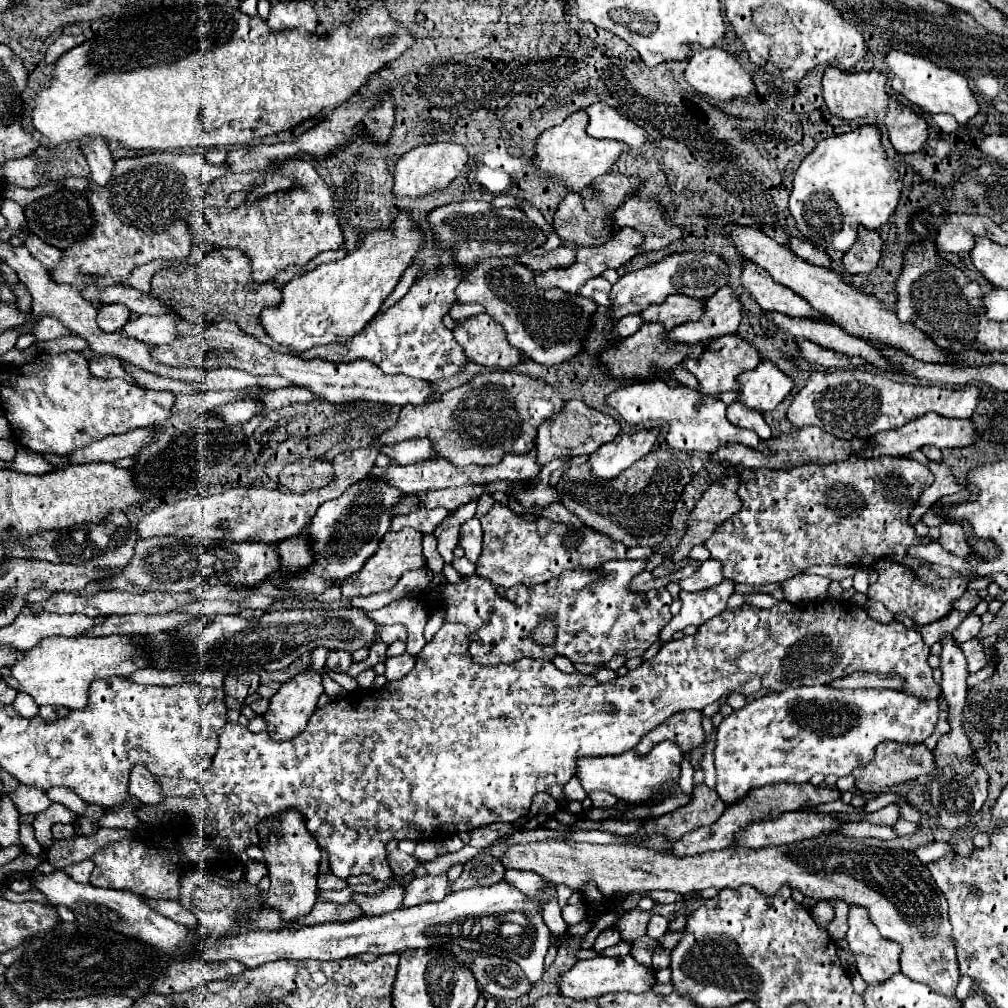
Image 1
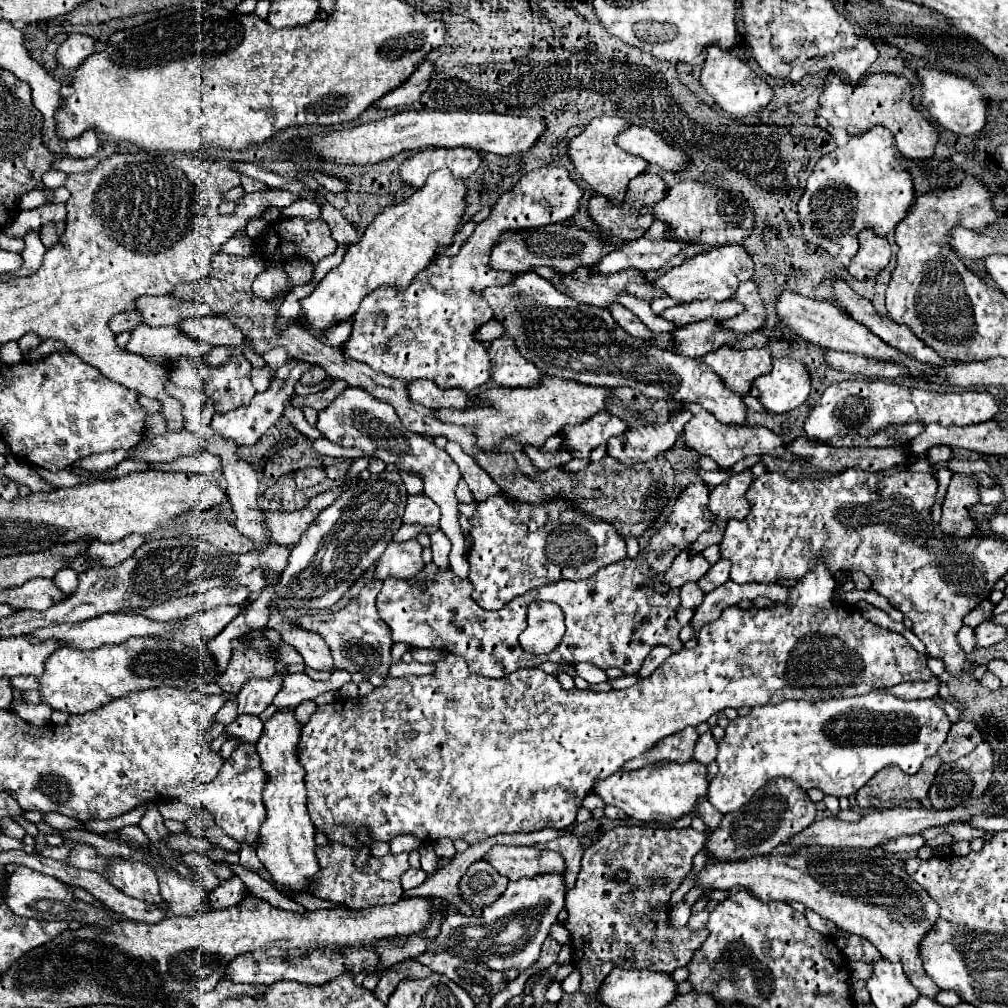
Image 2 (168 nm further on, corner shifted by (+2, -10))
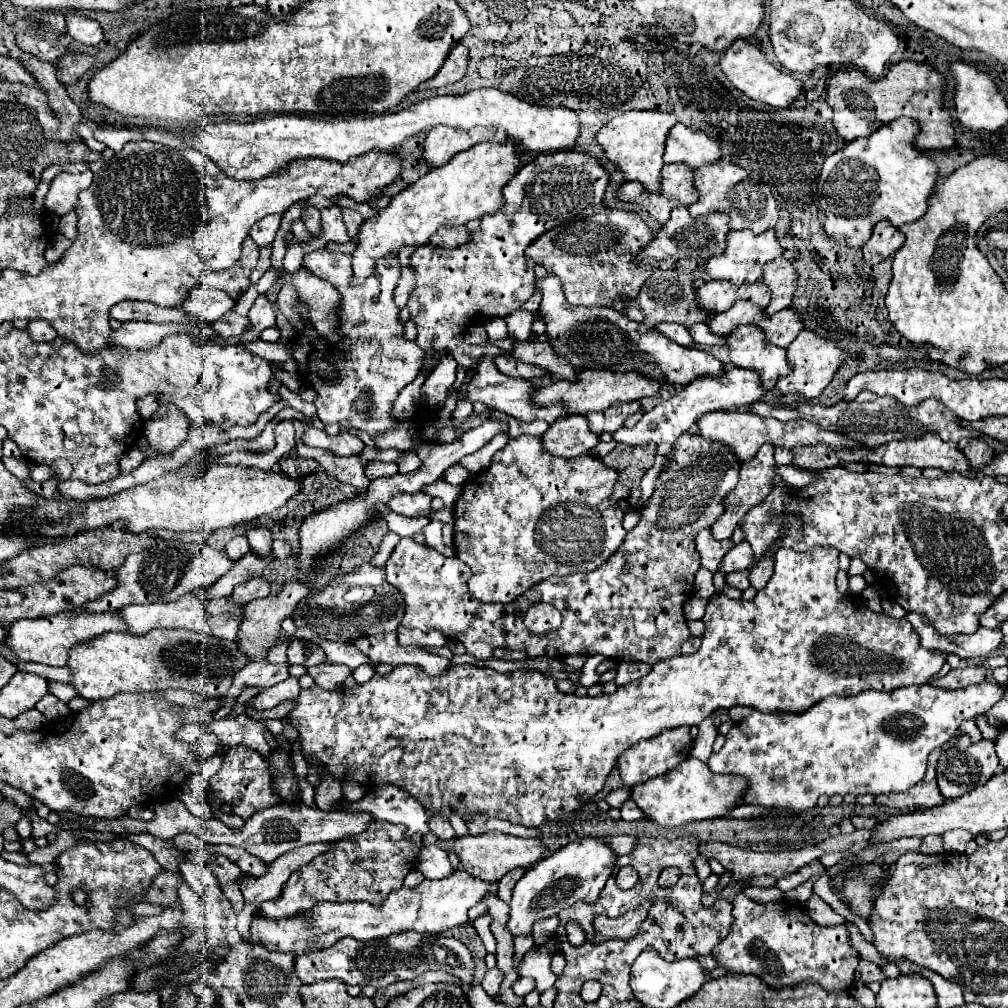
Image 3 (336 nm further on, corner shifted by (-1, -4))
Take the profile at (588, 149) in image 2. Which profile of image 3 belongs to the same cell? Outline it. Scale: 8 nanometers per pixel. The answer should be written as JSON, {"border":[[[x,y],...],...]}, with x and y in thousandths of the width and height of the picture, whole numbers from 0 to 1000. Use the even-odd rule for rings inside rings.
{"border":[[[627,109],[607,117],[595,131],[593,141],[601,151],[601,157],[619,171],[621,179],[637,181],[643,190],[655,190],[655,171],[657,171],[657,153],[659,153],[659,139],[667,125],[673,123],[669,113],[653,111],[653,109]]]}

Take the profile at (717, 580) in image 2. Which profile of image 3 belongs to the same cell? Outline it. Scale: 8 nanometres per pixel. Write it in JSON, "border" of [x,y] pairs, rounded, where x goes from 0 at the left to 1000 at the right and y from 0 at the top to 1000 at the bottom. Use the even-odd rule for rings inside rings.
{"border":[[[738,536],[734,540],[730,540],[716,556],[714,560],[714,565],[718,565],[720,569],[722,567],[728,567],[728,565],[738,565],[738,563],[744,563],[748,560],[748,552],[746,552],[746,544],[744,540]]]}

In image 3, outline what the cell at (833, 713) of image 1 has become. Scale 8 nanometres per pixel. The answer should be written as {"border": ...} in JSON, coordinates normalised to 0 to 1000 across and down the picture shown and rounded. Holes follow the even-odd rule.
{"border":[[[976,675],[972,679],[937,685],[925,679],[889,683],[885,687],[853,687],[849,690],[833,692],[823,690],[808,698],[798,708],[768,710],[746,704],[746,708],[726,720],[720,730],[720,738],[712,748],[702,752],[702,762],[708,768],[734,768],[744,774],[744,782],[738,790],[742,798],[756,798],[778,804],[804,804],[810,800],[813,788],[883,788],[897,786],[911,778],[919,766],[921,748],[933,742],[952,722],[954,714],[968,714],[978,708],[988,696],[994,694],[998,683]]]}

